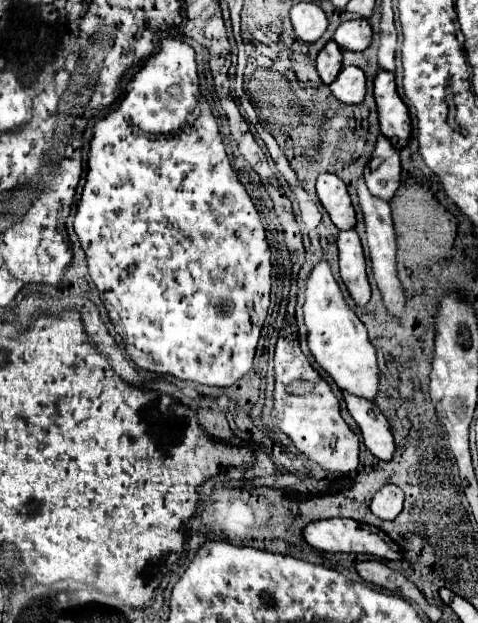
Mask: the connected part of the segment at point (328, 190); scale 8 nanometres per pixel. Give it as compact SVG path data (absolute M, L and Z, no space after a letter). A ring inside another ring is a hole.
M323 173L317 177L317 197L339 231L355 227L355 209L351 205L347 185L337 175Z

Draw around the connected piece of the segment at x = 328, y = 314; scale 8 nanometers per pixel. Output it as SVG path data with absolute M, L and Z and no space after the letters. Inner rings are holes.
M319 261L307 281L303 315L307 325L307 343L315 361L333 377L341 391L345 389L347 393L373 401L379 391L379 367L375 347L367 337L365 325L347 305L327 261Z

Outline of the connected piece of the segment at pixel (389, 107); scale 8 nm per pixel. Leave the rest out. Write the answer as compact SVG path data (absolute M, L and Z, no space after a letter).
M379 71L375 79L375 101L379 109L381 135L387 137L395 149L403 149L411 137L409 109L397 95L395 77L387 71Z

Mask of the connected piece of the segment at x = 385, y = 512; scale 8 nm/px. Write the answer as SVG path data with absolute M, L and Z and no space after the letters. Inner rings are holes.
M385 485L381 491L375 493L371 501L371 511L375 517L391 521L401 513L403 501L405 501L405 495L397 485Z

